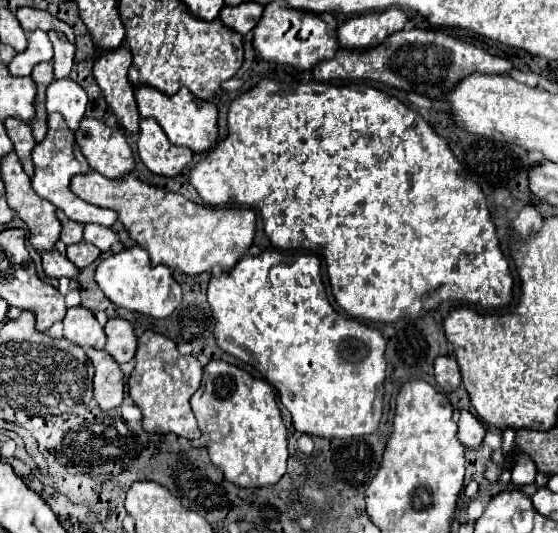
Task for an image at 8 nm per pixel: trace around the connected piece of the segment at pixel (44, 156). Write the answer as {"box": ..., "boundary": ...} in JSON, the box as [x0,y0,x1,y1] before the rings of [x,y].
{"box":[31,114,117,226],"boundary":[[[49,114],[49,132],[47,132],[45,140],[35,146],[33,162],[35,162],[35,176],[31,178],[31,184],[33,184],[33,190],[41,198],[55,204],[59,210],[63,210],[67,214],[67,218],[73,218],[75,222],[81,222],[81,224],[97,222],[101,226],[113,226],[113,222],[117,220],[117,212],[87,204],[81,198],[77,198],[69,188],[69,182],[75,174],[89,172],[89,162],[85,160],[77,140],[75,140],[75,134],[65,126],[65,120],[59,114]]]}

